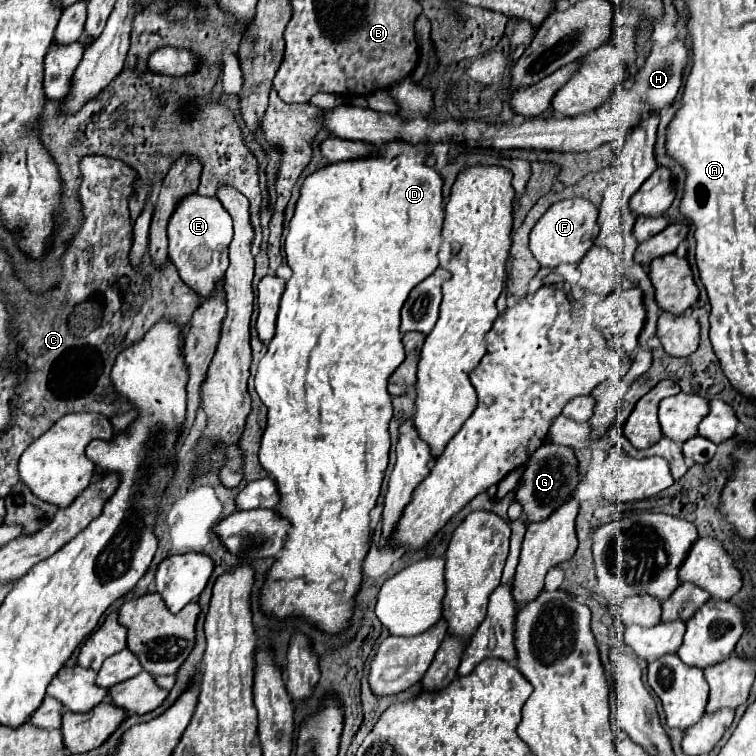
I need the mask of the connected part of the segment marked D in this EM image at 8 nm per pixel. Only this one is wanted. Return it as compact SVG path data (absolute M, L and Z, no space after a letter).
M392 140L382 146L370 144L374 150L370 156L358 160L344 160L324 168L318 168L310 176L306 176L300 196L296 202L294 216L288 224L286 236L286 256L288 266L292 268L294 276L286 282L286 290L280 300L280 312L276 322L276 334L268 346L266 356L258 364L256 372L256 392L260 400L268 408L268 426L262 436L260 446L260 464L266 472L276 478L280 490L280 506L278 512L290 520L292 528L288 532L286 546L282 554L276 558L274 566L268 570L268 580L260 594L260 604L266 612L272 612L276 618L286 616L302 616L314 622L320 630L326 632L340 632L350 616L354 606L354 594L360 588L362 580L362 560L370 546L370 510L376 504L380 494L380 486L384 480L384 470L388 466L388 452L390 452L390 434L388 422L392 418L392 402L386 390L390 374L404 362L404 348L402 348L402 332L400 332L400 310L410 294L410 290L428 278L438 268L438 246L440 246L440 232L444 230L444 198L442 198L442 176L436 168L428 166L428 142L410 144L404 140Z

